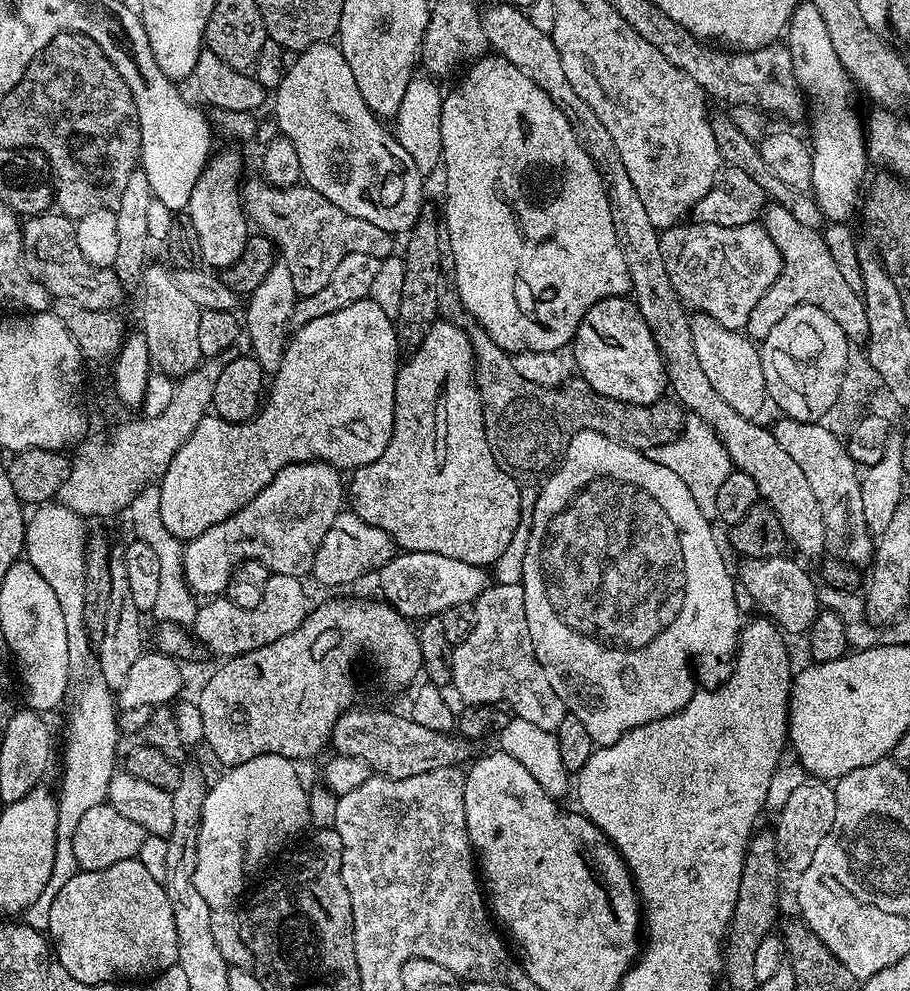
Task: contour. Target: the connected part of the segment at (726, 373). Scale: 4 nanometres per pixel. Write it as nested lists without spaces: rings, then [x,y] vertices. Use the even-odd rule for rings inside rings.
[[[707,314],[691,317],[690,334],[694,338],[694,354],[698,354],[698,362],[710,386],[718,390],[718,398],[722,398],[730,410],[738,410],[738,414],[749,418],[759,417],[768,400],[759,347],[743,331],[722,326],[722,322]]]

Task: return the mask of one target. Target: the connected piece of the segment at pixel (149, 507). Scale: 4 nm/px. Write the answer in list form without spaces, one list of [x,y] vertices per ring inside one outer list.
[[[147,484],[137,496],[129,502],[126,509],[128,524],[132,527],[132,536],[135,539],[146,542],[150,550],[158,558],[160,568],[160,579],[158,598],[154,602],[151,615],[157,616],[156,620],[166,623],[174,623],[183,626],[192,626],[196,623],[196,610],[198,607],[197,597],[184,581],[184,544],[162,523],[162,498],[156,484]]]

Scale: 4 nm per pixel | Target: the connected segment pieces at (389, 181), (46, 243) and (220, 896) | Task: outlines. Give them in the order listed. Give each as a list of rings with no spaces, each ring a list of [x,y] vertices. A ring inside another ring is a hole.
[[[327,41],[316,43],[293,60],[275,89],[274,114],[279,133],[287,137],[298,154],[300,175],[305,185],[317,190],[318,194],[346,214],[363,218],[393,236],[411,231],[424,207],[423,173],[414,165],[414,160],[398,143],[395,135],[386,130],[385,123],[366,105],[339,47]]]
[[[56,210],[42,216],[30,216],[22,224],[22,260],[33,280],[48,291],[49,297],[69,300],[69,305],[90,310],[108,310],[120,296],[121,277],[111,267],[95,268],[87,264],[78,250],[76,225]]]
[[[259,756],[250,762],[242,762],[237,768],[227,769],[223,774],[224,777],[215,785],[209,787],[204,805],[202,806],[202,818],[200,819],[200,829],[198,830],[198,866],[194,866],[194,886],[198,886],[198,894],[206,901],[206,906],[211,908],[232,908],[235,900],[244,892],[244,887],[248,884],[248,875],[263,862],[267,856],[272,856],[291,836],[296,836],[304,828],[304,823],[309,823],[308,814],[308,792],[306,788],[300,785],[300,776],[296,773],[297,765],[291,760],[281,756]]]

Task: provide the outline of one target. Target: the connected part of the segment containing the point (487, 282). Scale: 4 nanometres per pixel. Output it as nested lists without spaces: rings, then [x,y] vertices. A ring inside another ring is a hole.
[[[485,54],[464,74],[460,85],[444,96],[442,106],[442,173],[444,172],[445,196],[442,224],[446,229],[447,247],[448,244],[452,247],[452,268],[456,271],[456,292],[460,295],[458,303],[461,309],[467,315],[469,312],[476,319],[473,321],[509,354],[558,350],[571,345],[576,337],[578,322],[582,322],[586,310],[590,310],[594,302],[611,296],[628,296],[632,290],[630,270],[626,266],[618,234],[614,230],[614,218],[610,218],[610,202],[606,198],[604,183],[594,162],[586,154],[586,150],[582,150],[566,114],[562,114],[562,110],[558,110],[558,106],[550,102],[550,94],[546,94],[546,90],[539,86],[534,86],[534,82],[530,82],[530,78],[526,78],[526,74],[518,70],[518,66],[506,62],[506,58],[501,56]]]

